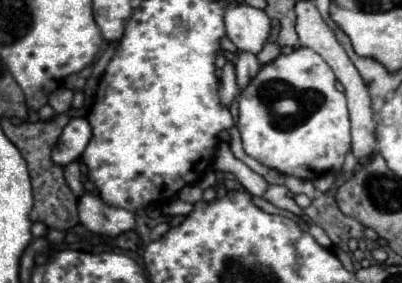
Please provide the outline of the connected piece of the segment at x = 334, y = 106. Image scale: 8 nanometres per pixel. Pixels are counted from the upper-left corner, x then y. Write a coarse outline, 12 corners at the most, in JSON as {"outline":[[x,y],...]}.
{"outline":[[310,48],[242,90],[248,156],[302,180],[340,172],[346,96]]}

